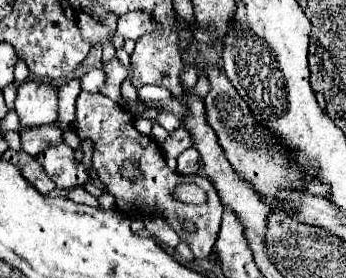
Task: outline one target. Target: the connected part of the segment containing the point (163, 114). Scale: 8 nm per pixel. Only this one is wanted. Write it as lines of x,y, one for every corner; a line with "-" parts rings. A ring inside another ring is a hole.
160,109
160,117
158,117
158,121
160,121
160,125
166,129
166,131
174,131
176,127
180,127
180,117
178,115
174,115
172,111
168,111
168,109

